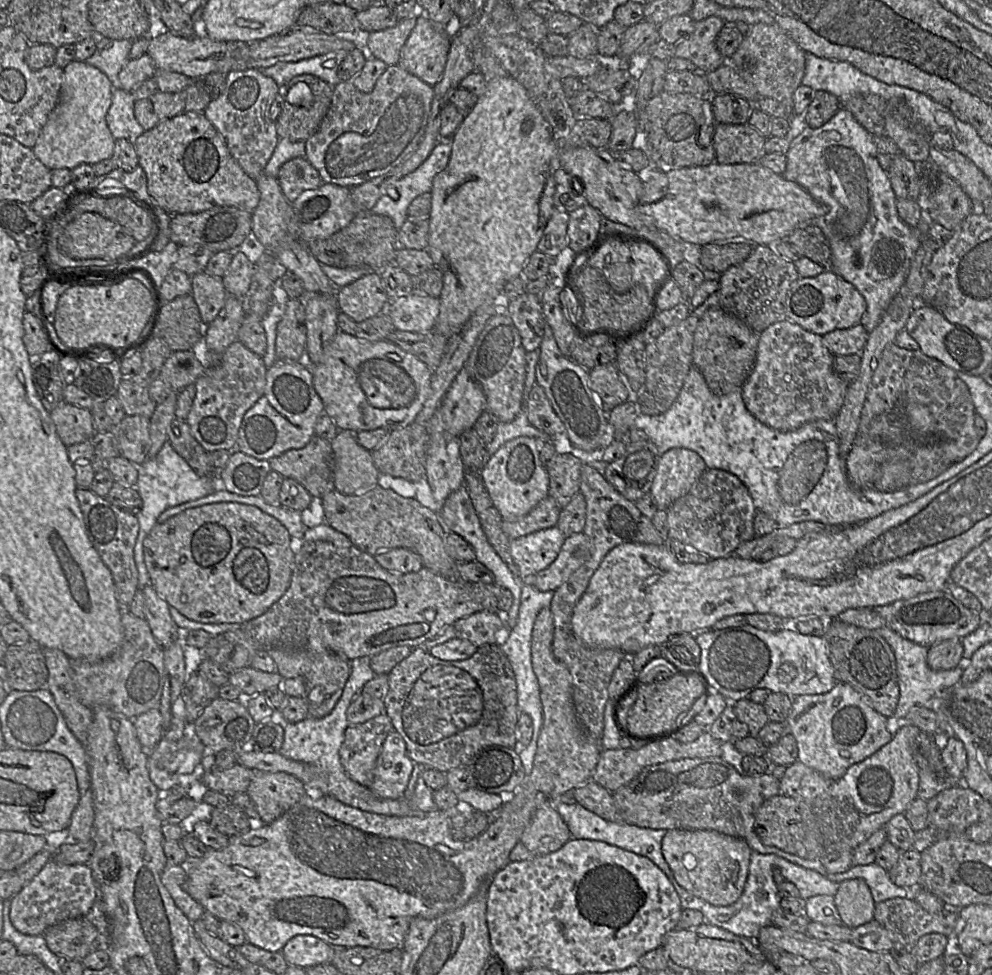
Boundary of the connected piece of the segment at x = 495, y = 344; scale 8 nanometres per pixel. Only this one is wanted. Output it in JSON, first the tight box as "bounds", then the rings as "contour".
{"bounds":[464,313,526,423],"contour":[[[496,313],[479,334],[464,369],[482,389],[486,398],[486,411],[497,417],[500,423],[512,421],[521,410],[525,361],[526,351],[512,320],[507,314]]]}

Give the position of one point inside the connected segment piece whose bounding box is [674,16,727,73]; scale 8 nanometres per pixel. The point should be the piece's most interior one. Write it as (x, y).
(700, 48)

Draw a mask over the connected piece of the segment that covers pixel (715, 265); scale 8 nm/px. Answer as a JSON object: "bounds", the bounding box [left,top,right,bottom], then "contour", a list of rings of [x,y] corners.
{"bounds":[700,242,754,273],"contour":[[[747,242],[724,245],[706,244],[701,246],[700,262],[706,269],[723,273],[731,266],[746,260],[754,246]]]}

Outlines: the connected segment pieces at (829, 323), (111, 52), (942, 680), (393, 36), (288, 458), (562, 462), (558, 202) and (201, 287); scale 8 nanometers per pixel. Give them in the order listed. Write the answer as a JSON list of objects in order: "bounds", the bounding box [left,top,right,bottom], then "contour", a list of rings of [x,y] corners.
[{"bounds":[786,270,867,335],"contour":[[[831,270],[816,277],[799,278],[792,283],[786,298],[786,320],[818,335],[860,324],[867,304],[861,293]]]},{"bounds":[85,35,134,87],"contour":[[[97,35],[96,51],[85,62],[102,71],[117,87],[119,73],[128,61],[129,51],[134,40],[114,40]]]},{"bounds":[876,627,964,718],"contour":[[[888,627],[876,631],[891,646],[896,658],[900,687],[899,702],[894,713],[896,717],[906,718],[913,706],[929,707],[929,703],[940,693],[960,682],[964,672],[963,665],[949,670],[932,670],[927,664],[928,647],[910,641]]]},{"bounds":[367,9,422,66],"contour":[[[419,9],[415,15],[400,20],[394,27],[370,32],[367,40],[370,57],[383,61],[387,66],[398,65],[401,48],[422,13]]]},{"bounds":[268,435,334,498],"contour":[[[314,435],[300,449],[291,449],[268,460],[272,471],[301,484],[315,498],[334,487],[334,454],[330,442]]]},{"bounds":[546,452,582,509],"contour":[[[558,452],[546,471],[549,476],[549,495],[560,509],[564,508],[580,491],[582,461],[570,452]]]},{"bounds":[553,168,589,213],"contour":[[[562,168],[554,174],[555,193],[553,205],[559,211],[571,213],[581,206],[589,205],[583,195],[582,183]]]},{"bounds":[191,271,227,324],"contour":[[[203,271],[191,276],[191,285],[191,295],[198,306],[201,318],[205,324],[209,324],[225,305],[227,291],[222,279]]]}]

